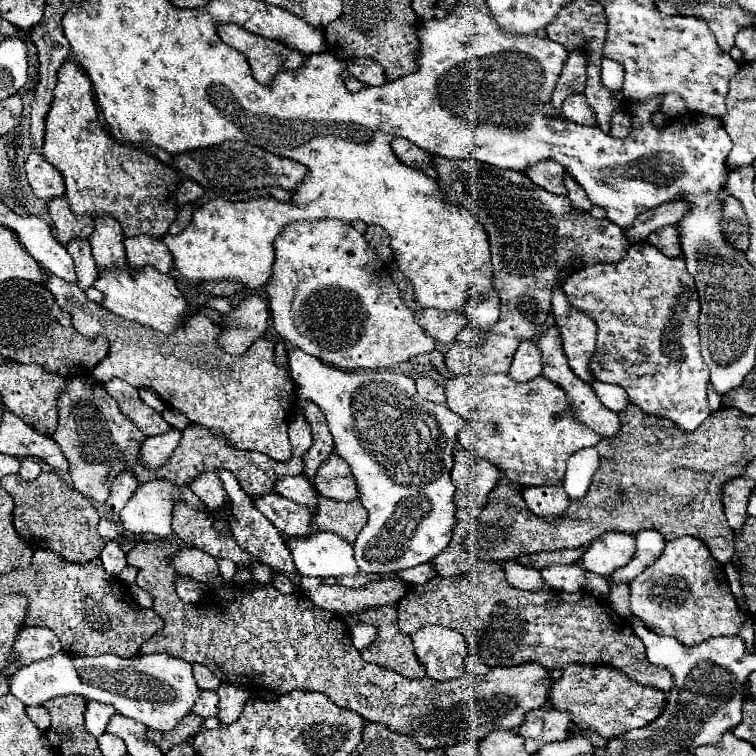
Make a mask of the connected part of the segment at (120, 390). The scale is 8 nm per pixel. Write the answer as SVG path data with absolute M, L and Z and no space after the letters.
M112 379L108 383L104 383L104 389L110 393L110 397L118 403L120 411L146 435L146 437L152 437L152 435L160 435L160 433L166 433L170 429L170 425L162 419L160 413L156 413L152 407L148 407L136 387L128 385L126 381L122 379Z

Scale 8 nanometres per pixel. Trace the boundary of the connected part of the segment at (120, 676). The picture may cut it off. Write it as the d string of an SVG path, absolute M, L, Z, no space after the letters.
M58 653L44 661L22 667L12 675L10 693L24 705L42 705L58 695L80 695L88 701L114 705L118 713L144 723L148 729L172 731L200 697L200 687L192 677L192 665L170 655L146 655L122 659L118 655L76 657Z

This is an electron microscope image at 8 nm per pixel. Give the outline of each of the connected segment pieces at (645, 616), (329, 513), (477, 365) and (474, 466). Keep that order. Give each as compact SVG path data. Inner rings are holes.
M690 535L668 541L664 547L664 553L658 557L658 561L654 565L650 565L644 573L640 573L630 583L630 611L654 633L676 637L684 645L698 645L710 637L738 635L740 623L742 623L740 621L742 613L730 593L722 563L718 563L712 557L712 553L704 545L704 541L690 537Z
M316 491L318 505L312 515L312 525L314 531L330 531L336 533L338 537L344 537L344 541L356 541L356 535L362 531L366 525L366 509L356 501L336 501L330 497L324 497Z
M440 155L432 159L432 165L444 195L452 203L464 205L484 225L492 251L494 287L500 293L502 305L500 319L486 335L482 347L454 343L444 355L446 367L456 375L506 373L518 345L542 333L550 313L552 289L582 267L620 261L630 243L612 221L594 219L590 213L572 209L568 197L540 189L514 169L496 169L488 163L472 159L454 161Z
M466 449L454 453L454 467L450 475L456 485L456 507L484 507L488 493L498 483L498 469Z

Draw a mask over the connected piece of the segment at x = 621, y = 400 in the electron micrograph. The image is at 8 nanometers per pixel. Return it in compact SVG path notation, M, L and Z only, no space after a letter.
M592 381L592 387L598 395L598 399L604 403L604 407L608 407L610 411L622 411L630 401L628 395L624 393L624 389L610 385L610 383L602 383L602 381Z

